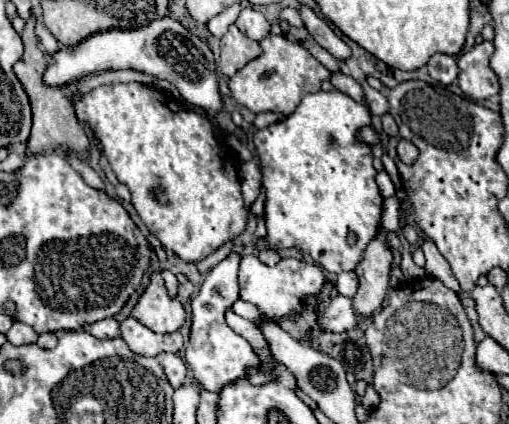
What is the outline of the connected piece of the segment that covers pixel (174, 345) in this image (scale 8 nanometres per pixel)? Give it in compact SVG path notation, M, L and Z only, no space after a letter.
M133 316L121 322L121 338L133 352L141 356L159 356L161 352L177 354L183 348L183 336L179 332L157 334L143 326L139 320L135 320Z

